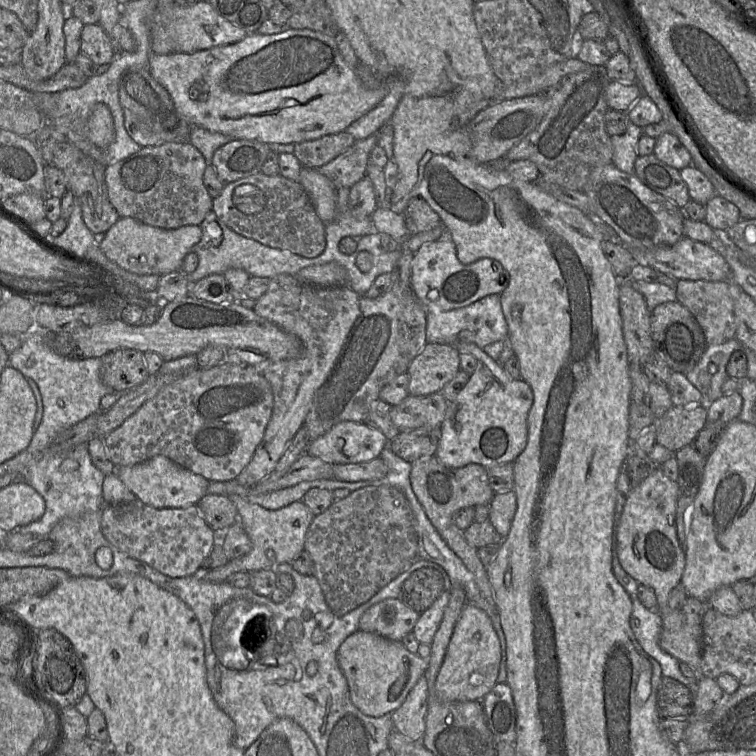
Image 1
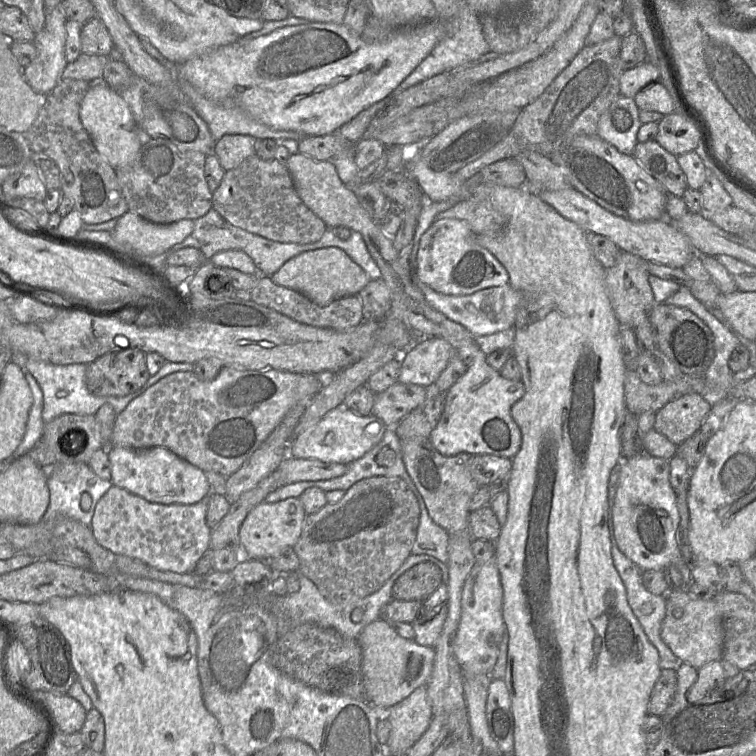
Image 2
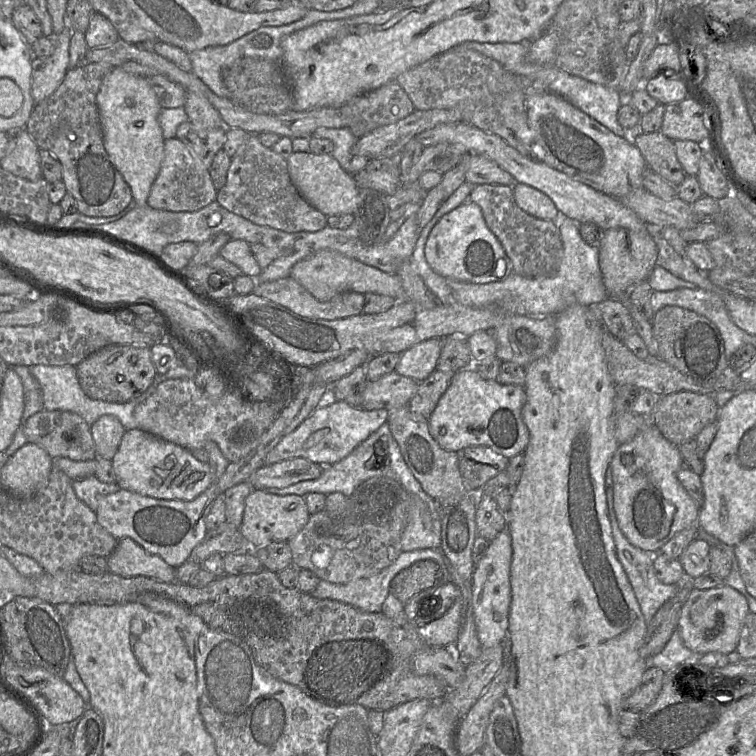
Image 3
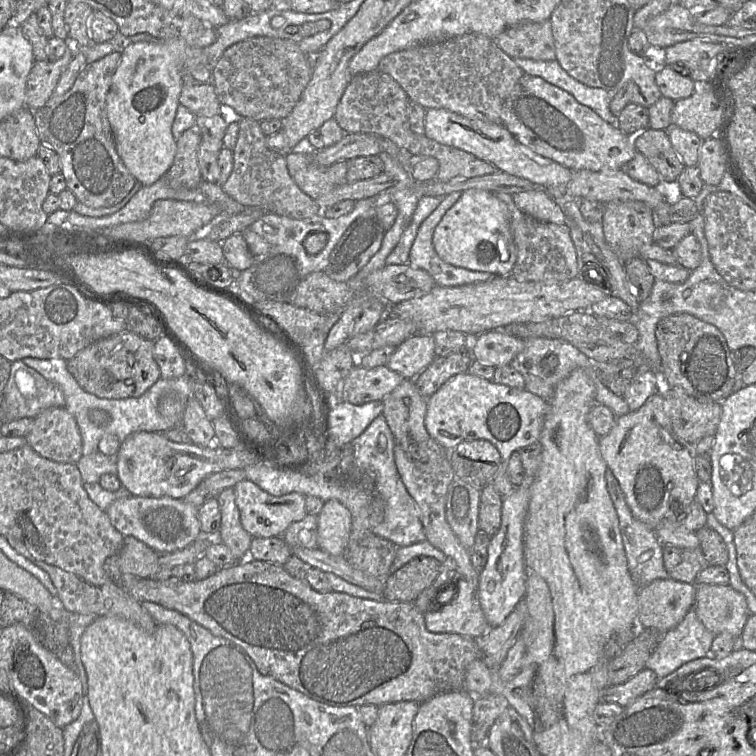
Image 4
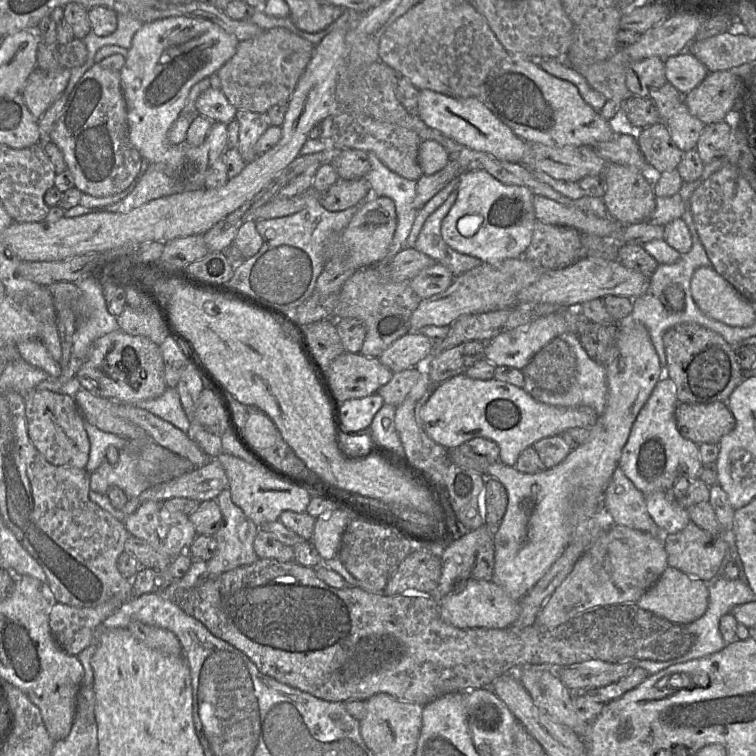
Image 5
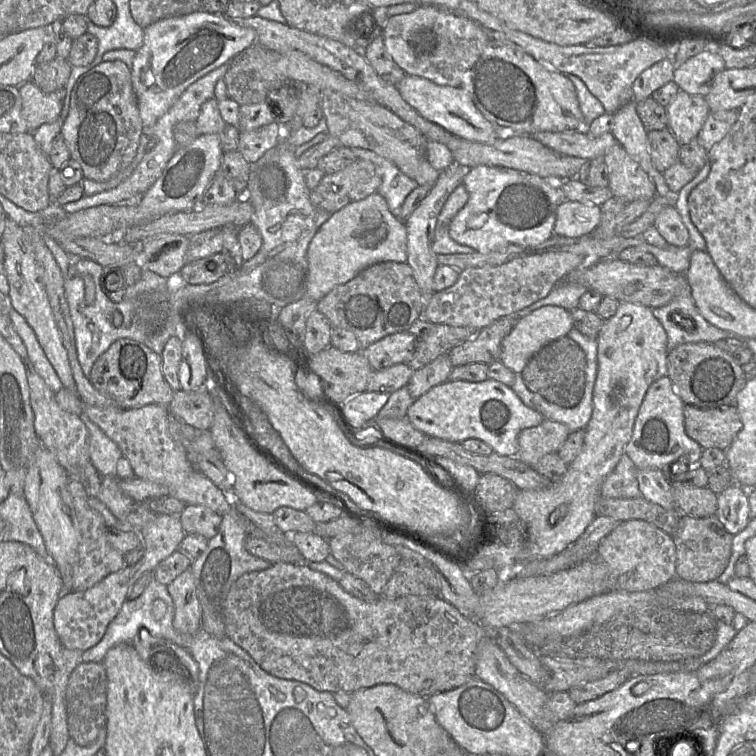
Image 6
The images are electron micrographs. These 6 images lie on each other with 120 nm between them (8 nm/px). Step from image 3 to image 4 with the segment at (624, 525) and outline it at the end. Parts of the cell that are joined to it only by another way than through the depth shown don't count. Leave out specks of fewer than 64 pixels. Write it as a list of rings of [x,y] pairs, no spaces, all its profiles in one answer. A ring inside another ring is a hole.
[[[657,392],[636,411],[617,418],[612,430],[599,437],[599,448],[624,493],[633,516],[656,528],[674,504],[689,505],[700,480],[694,469],[694,452],[673,433],[664,411],[664,394]]]

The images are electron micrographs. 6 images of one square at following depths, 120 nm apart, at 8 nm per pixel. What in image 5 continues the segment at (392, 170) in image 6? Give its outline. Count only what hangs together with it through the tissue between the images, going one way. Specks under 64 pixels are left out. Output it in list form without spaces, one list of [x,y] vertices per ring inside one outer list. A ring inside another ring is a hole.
[[[368,152],[370,171],[364,176],[377,196],[393,200],[397,226],[386,261],[391,260],[405,246],[418,210],[414,206],[417,181],[406,179],[390,170],[373,152]]]

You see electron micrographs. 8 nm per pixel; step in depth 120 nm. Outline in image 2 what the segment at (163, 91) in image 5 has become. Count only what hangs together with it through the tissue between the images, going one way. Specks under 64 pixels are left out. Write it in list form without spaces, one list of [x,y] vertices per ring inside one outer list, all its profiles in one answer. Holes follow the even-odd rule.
[[[103,79],[98,80],[83,98],[79,116],[95,148],[114,169],[128,166],[134,161],[142,143],[132,112],[118,90],[111,88]]]

